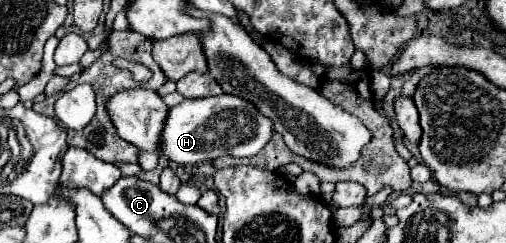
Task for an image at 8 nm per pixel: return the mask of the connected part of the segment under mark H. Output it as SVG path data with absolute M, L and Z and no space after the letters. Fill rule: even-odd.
M223 94L223 96L211 96L203 100L183 100L181 104L177 104L167 112L165 126L159 134L157 150L159 150L159 156L175 164L197 164L197 162L221 158L225 154L243 158L243 156L255 156L263 148L263 144L271 140L271 132L273 132L271 120L267 120L265 116L259 116L259 112L255 112L255 108L247 104L247 100L239 100L239 96Z

